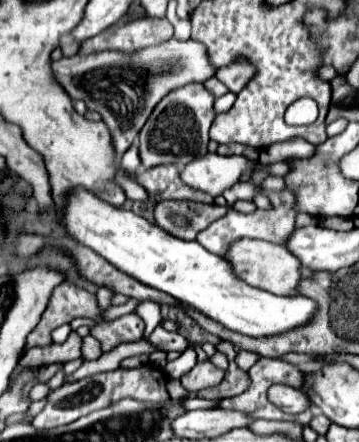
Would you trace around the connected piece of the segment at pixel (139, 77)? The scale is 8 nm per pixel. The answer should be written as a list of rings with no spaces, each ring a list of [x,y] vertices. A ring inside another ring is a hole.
[[[177,38],[141,50],[133,56],[119,52],[97,52],[89,56],[61,58],[51,64],[51,70],[55,80],[67,90],[71,100],[83,100],[89,110],[95,110],[103,116],[103,122],[111,132],[117,156],[121,156],[133,144],[151,110],[165,94],[191,82],[205,82],[217,72],[213,62],[209,62],[209,54],[205,52],[205,46],[201,46],[201,42],[181,42]]]

